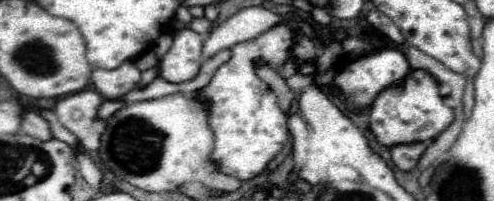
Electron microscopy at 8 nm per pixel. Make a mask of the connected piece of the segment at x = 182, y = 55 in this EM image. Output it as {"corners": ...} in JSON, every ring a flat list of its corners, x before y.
{"corners":[[181,28,173,36,173,46,159,62,159,76,171,82,187,82,197,76,203,56,203,36,191,28]]}

